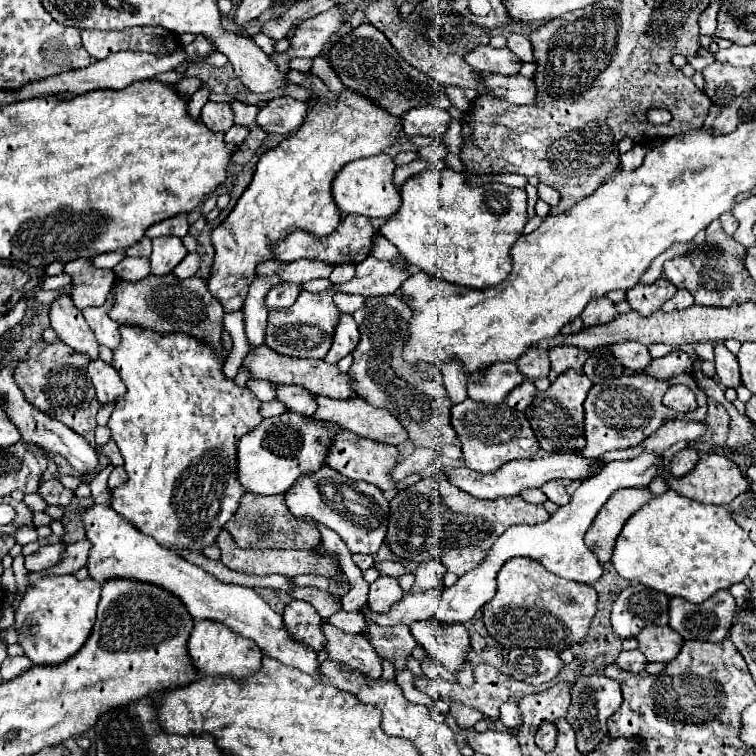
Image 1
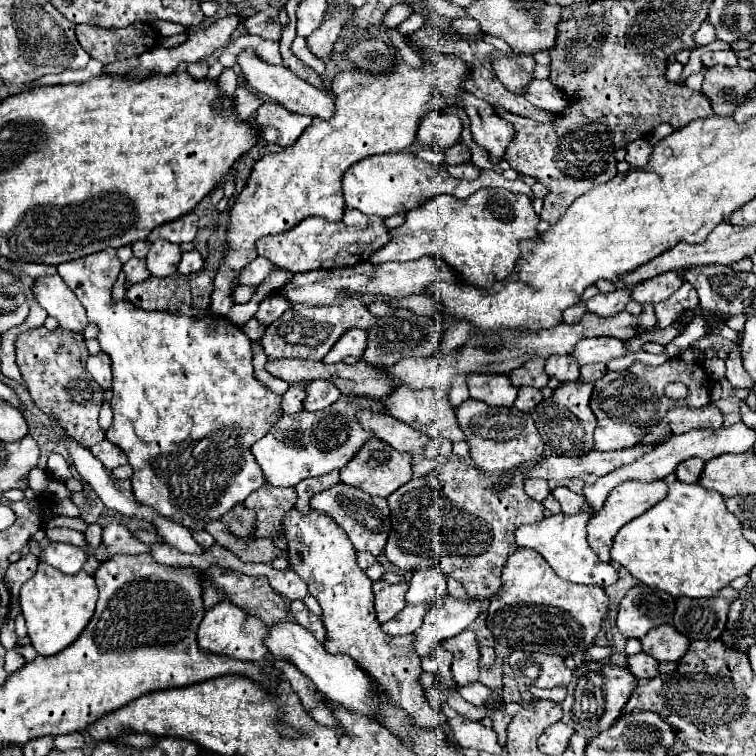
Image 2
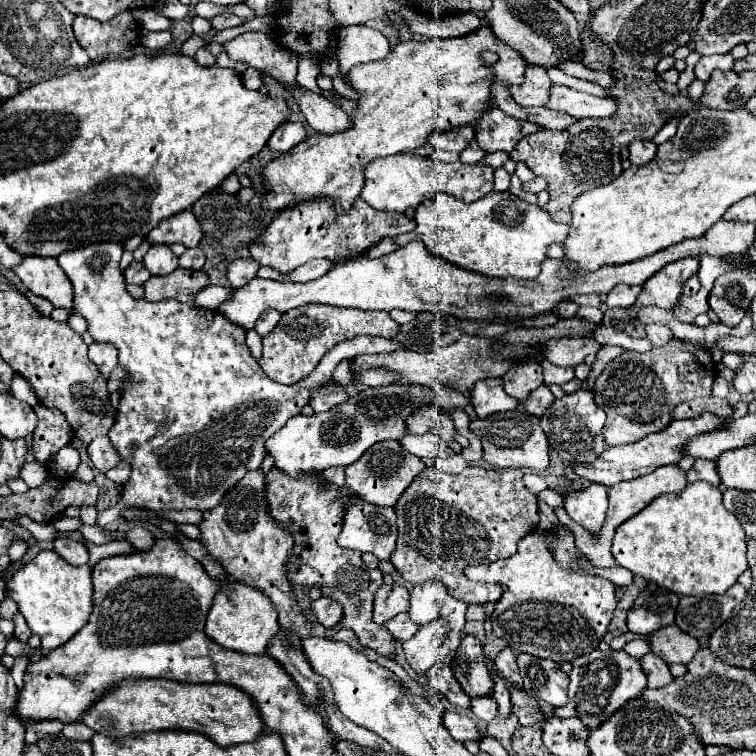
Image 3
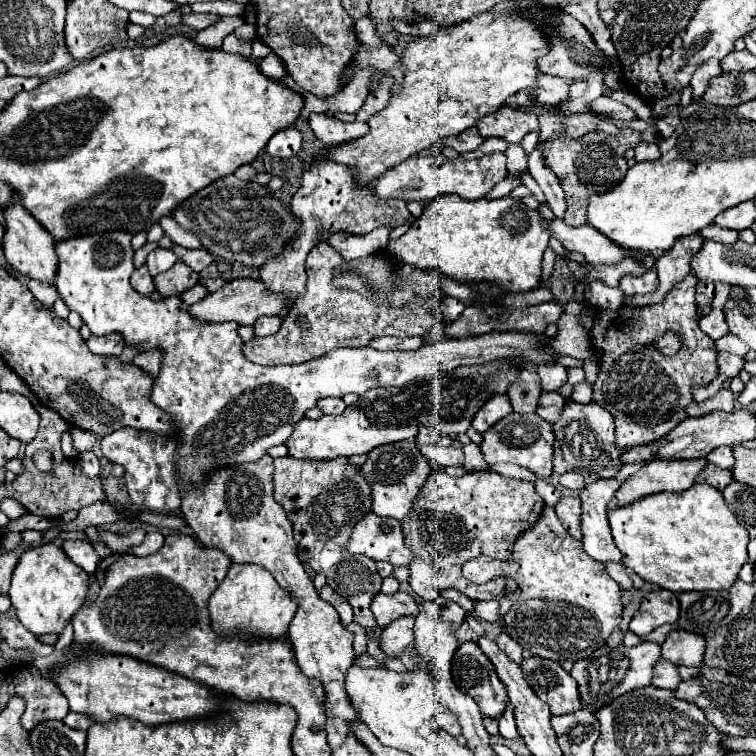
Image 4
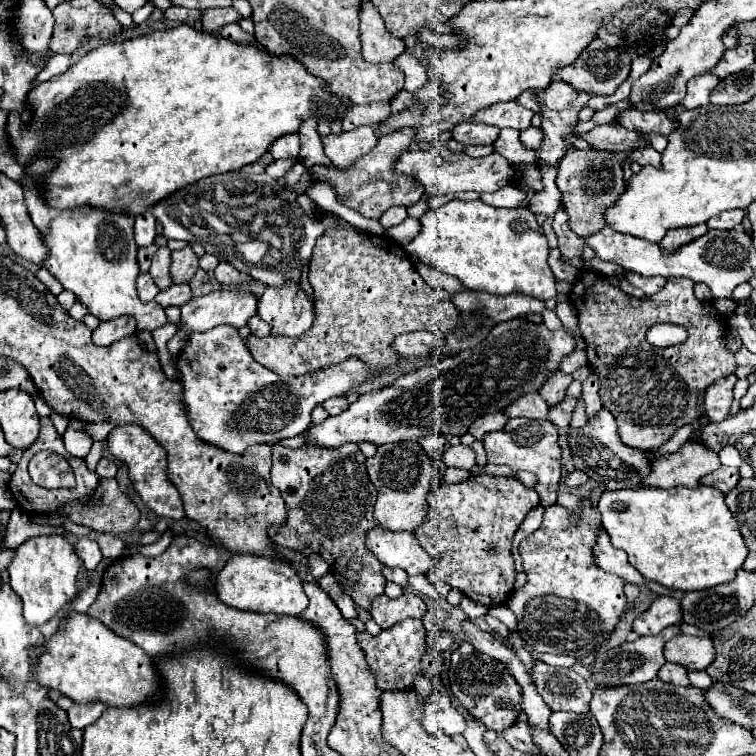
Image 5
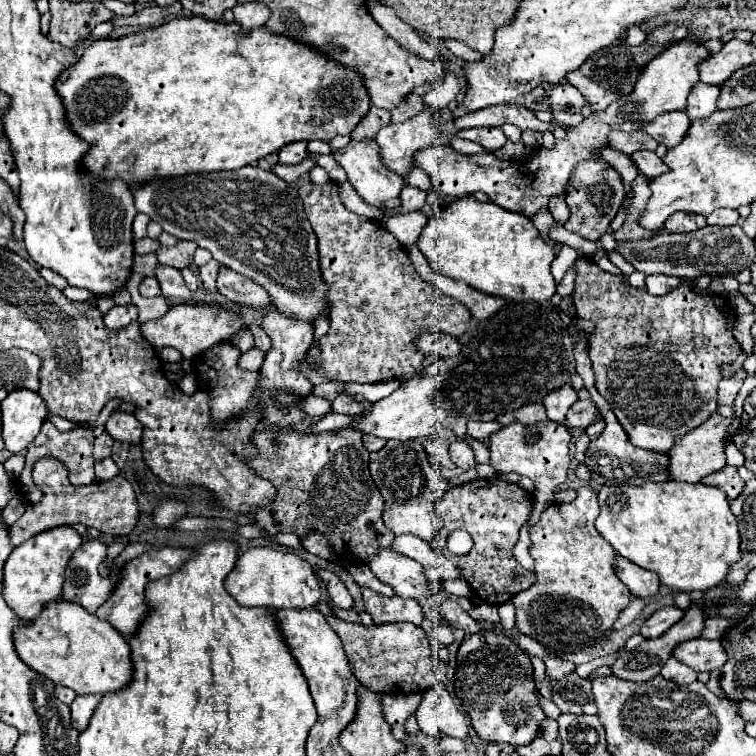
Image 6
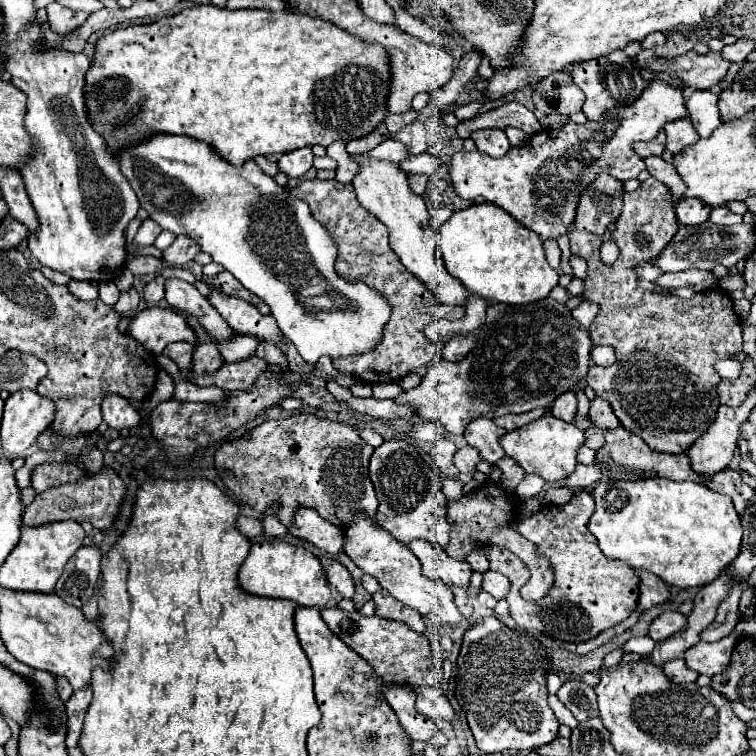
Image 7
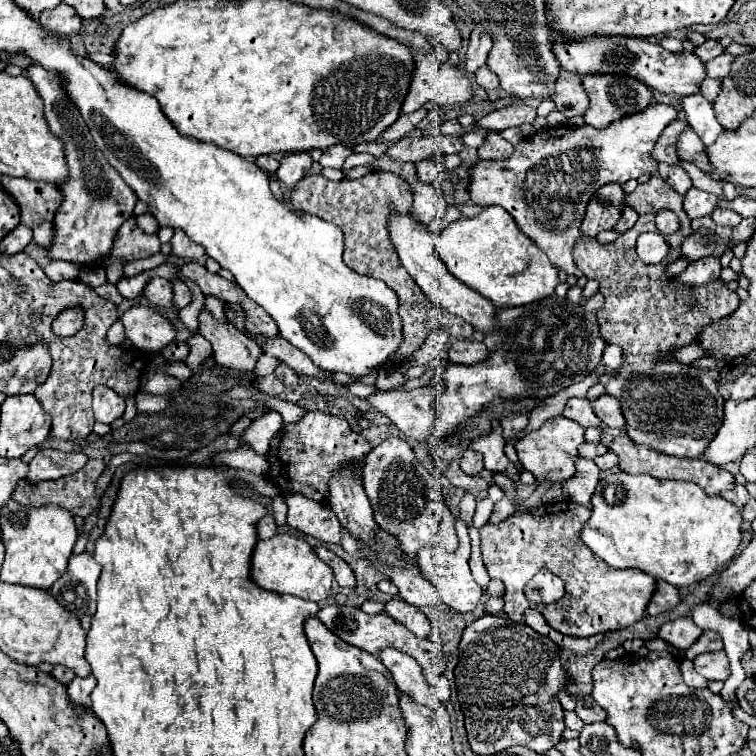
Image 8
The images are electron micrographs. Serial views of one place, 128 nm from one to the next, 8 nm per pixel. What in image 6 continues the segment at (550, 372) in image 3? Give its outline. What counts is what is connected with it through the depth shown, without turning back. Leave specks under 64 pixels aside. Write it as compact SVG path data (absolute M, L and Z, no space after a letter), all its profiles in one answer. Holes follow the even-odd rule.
M564 384L564 388L556 388L556 392L550 392L548 396L544 396L544 406L548 412L548 418L554 422L564 422L564 416L568 412L568 408L576 402L578 394L570 384Z

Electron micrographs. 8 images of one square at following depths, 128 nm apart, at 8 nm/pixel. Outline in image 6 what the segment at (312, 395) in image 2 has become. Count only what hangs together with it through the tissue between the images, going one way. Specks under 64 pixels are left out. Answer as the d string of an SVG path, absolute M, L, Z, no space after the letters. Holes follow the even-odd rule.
M340 394L334 402L332 402L332 412L340 412L340 414L348 414L348 416L354 416L354 414L360 414L362 412L362 404L356 402L352 396L348 394Z

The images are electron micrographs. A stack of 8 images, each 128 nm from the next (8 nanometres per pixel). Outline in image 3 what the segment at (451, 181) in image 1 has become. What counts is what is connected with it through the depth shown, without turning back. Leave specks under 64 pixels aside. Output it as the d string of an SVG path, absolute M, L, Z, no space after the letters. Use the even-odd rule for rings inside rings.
M490 192L470 204L448 194L438 194L416 208L414 220L416 228L412 232L394 238L400 248L418 238L430 252L442 256L450 264L492 278L512 276L532 280L540 274L546 248L552 242L560 242L558 234L568 234L568 226L552 222L546 210L534 204L516 208L516 196L510 192Z

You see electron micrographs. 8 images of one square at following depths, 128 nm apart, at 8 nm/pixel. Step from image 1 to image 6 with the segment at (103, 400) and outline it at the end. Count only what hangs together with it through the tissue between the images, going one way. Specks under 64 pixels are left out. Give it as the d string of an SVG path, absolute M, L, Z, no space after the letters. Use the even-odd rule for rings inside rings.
M122 304L122 306L114 306L106 316L104 316L104 326L108 326L110 332L116 332L132 322L136 322L138 318L138 310L134 304Z

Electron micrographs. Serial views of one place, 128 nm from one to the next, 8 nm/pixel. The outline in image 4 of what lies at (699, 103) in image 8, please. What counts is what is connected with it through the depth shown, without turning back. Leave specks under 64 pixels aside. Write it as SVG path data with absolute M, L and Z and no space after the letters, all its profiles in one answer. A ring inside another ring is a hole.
M708 60L704 62L700 68L696 68L696 72L692 74L692 80L690 80L690 86L692 86L692 92L694 92L694 98L700 98L708 86L708 82L716 76L722 74L722 68L720 68L720 62L718 60Z

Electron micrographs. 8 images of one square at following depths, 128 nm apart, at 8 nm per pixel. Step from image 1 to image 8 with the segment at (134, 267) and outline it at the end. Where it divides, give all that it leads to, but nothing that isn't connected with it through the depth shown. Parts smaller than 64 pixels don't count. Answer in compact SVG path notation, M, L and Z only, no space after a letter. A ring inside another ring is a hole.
M152 278L146 284L146 288L144 288L144 296L154 306L172 308L172 284L170 284L170 280L166 280L166 278Z

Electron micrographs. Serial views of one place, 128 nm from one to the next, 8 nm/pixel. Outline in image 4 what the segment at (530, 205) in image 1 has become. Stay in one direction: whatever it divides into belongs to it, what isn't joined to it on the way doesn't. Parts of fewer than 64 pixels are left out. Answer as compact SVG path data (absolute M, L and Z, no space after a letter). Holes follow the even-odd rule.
M488 154L480 160L464 160L464 158L454 158L448 160L444 156L410 156L408 160L388 168L374 186L374 194L382 200L390 198L400 198L406 202L420 200L420 202L430 202L440 194L458 194L464 200L478 200L484 198L500 180L508 176L504 160L500 160L498 154Z

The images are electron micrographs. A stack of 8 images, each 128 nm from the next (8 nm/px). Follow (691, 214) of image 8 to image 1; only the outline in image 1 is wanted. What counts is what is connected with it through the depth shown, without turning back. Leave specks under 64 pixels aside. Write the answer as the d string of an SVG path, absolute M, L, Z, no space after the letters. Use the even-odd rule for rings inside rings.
M658 280L650 286L646 284L636 284L636 288L628 290L628 304L632 310L636 310L640 316L650 316L652 312L660 310L660 306L664 302L668 302L672 296L676 294L674 284L670 284L668 280Z

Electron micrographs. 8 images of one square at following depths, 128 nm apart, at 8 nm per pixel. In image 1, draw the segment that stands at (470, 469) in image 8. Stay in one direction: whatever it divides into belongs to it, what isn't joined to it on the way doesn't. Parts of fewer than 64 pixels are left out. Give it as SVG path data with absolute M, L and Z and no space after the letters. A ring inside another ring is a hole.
M314 396L318 408L316 418L334 422L340 428L354 432L362 438L370 438L376 442L398 446L406 440L404 428L398 424L394 416L390 416L386 410L374 408L366 400L360 398L348 398L348 400L336 400L326 396Z

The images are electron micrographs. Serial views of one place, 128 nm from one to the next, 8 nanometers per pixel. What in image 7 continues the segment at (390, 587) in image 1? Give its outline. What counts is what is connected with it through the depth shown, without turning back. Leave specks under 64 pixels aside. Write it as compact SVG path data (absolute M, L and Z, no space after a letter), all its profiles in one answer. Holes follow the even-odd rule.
M384 588L374 592L372 600L376 604L376 616L404 622L404 624L408 624L418 634L426 632L422 616L418 612L412 612L412 608L404 608L404 604L400 604L390 592L384 592Z

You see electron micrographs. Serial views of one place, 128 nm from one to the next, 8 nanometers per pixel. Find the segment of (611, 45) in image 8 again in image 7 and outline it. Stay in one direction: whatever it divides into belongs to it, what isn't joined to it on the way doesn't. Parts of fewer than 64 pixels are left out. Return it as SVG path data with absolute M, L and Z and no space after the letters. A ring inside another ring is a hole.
M642 50L636 60L640 66L650 66L652 70L668 70L670 76L678 78L686 88L694 90L710 90L718 86L730 68L730 62L720 52L708 52L700 56L690 50L688 54L666 62L660 60L654 50Z

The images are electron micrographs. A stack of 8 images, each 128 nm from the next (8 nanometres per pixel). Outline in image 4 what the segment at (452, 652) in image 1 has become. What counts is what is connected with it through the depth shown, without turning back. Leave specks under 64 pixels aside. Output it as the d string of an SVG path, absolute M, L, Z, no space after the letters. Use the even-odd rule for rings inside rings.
M476 642L460 644L452 658L452 678L464 694L476 700L484 716L498 718L504 712L508 704L506 688Z

